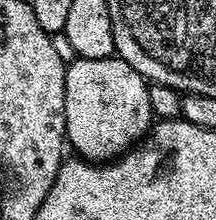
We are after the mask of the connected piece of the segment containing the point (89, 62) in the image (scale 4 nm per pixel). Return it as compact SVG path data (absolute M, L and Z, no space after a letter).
M79 59L66 69L66 142L87 161L109 161L129 151L155 122L151 88L123 59Z

